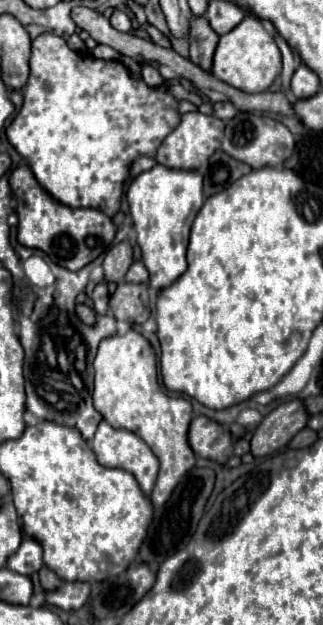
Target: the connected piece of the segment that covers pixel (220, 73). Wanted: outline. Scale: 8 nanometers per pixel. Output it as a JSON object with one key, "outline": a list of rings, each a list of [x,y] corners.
{"outline":[[[244,17],[244,21],[238,27],[220,37],[212,63],[212,73],[218,79],[248,93],[266,91],[272,85],[272,81],[280,75],[280,69],[282,57],[274,43],[274,37],[260,25],[256,17]]]}

